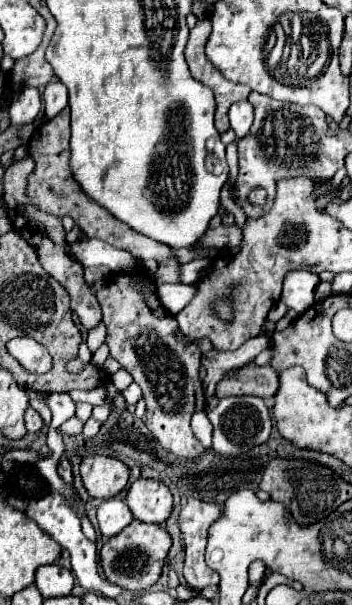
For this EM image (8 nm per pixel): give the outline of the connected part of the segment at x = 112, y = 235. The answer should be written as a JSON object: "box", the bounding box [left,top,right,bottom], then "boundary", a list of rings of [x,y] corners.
{"box":[29,109,179,285],"boundary":[[[63,109],[61,115],[57,115],[51,121],[45,121],[41,129],[33,135],[29,143],[29,155],[35,157],[35,171],[33,177],[29,177],[29,197],[35,205],[39,205],[43,211],[57,215],[57,217],[73,217],[73,221],[79,225],[79,229],[87,237],[97,237],[101,241],[107,241],[109,245],[129,251],[133,257],[147,261],[155,259],[161,261],[161,267],[155,271],[153,279],[155,285],[159,283],[177,283],[179,281],[179,263],[171,257],[169,247],[161,245],[137,231],[133,231],[129,225],[117,221],[105,207],[101,207],[97,201],[93,201],[81,185],[73,179],[71,167],[69,167],[69,109]]]}

